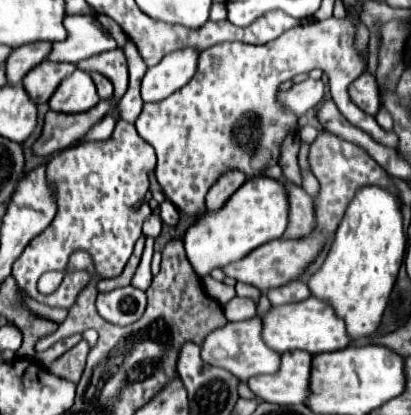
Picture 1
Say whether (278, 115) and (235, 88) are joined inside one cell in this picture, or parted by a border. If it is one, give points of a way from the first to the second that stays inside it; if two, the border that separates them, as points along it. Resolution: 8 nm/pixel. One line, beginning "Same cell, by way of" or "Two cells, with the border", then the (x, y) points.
Same cell, by way of (257, 101)

